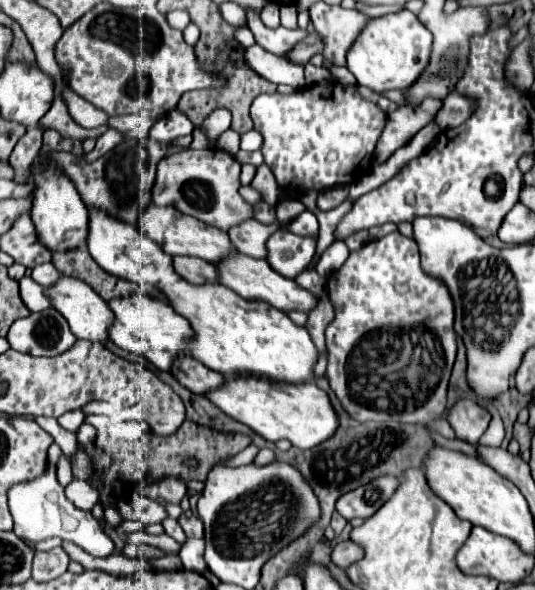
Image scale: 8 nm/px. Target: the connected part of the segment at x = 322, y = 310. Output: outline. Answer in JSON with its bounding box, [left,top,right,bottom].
[306,296,334,354]

